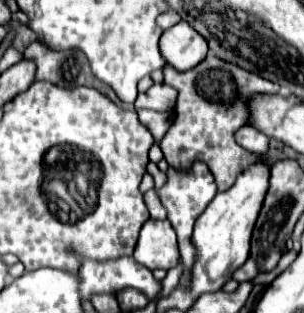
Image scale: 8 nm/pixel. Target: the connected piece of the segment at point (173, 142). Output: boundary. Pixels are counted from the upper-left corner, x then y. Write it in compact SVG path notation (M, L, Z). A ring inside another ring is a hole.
M207 55L205 61L185 73L175 71L171 65L165 65L163 73L165 83L173 85L179 91L175 105L175 123L159 143L165 161L173 167L189 167L193 161L205 161L215 177L217 189L227 191L245 167L259 161L257 155L245 151L233 141L233 133L239 127L247 125L247 101L255 93L279 93L279 85L213 55Z

